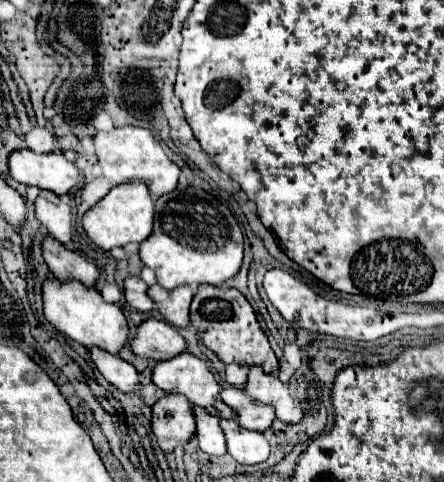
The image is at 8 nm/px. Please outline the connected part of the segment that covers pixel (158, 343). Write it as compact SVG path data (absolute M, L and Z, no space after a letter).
M148 318L138 324L130 348L142 358L170 360L186 350L186 342L168 322Z

